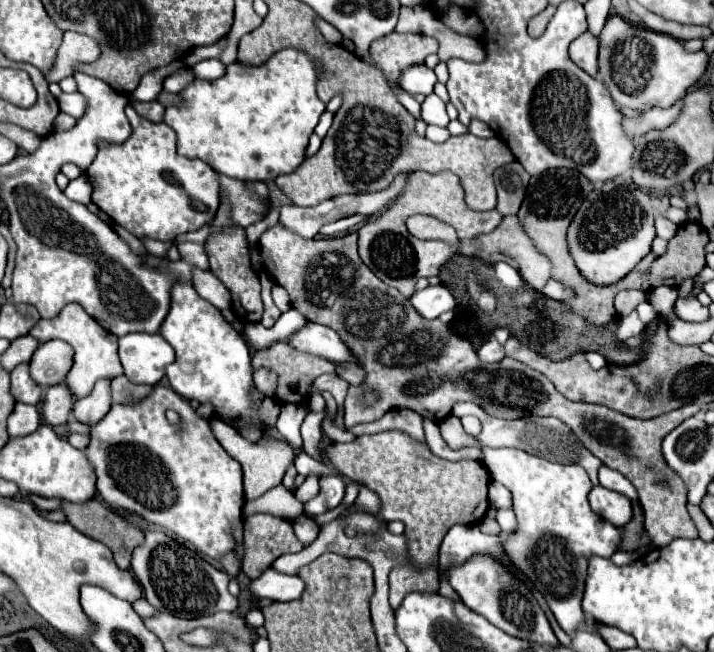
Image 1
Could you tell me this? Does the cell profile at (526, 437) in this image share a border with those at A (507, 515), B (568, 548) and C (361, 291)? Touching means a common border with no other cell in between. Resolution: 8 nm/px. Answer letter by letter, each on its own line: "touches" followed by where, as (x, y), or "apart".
A: apart
B: touches (543, 458)
C: touches (558, 420)

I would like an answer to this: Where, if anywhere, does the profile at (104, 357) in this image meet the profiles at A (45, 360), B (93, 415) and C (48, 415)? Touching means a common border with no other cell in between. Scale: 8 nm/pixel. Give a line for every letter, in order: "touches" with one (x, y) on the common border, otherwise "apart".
A: touches (72, 355)
B: touches (92, 388)
C: touches (68, 390)

